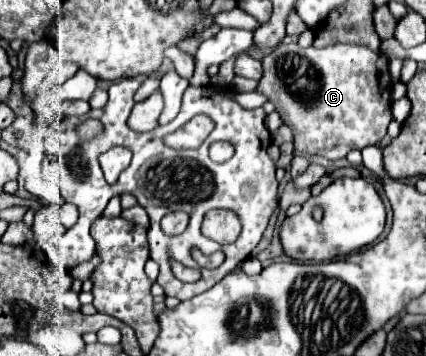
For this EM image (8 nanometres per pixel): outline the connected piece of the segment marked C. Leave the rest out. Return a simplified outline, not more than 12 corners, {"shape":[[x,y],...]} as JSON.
{"shape":[[280,44],[266,94],[294,148],[340,160],[392,122],[388,58]]}

